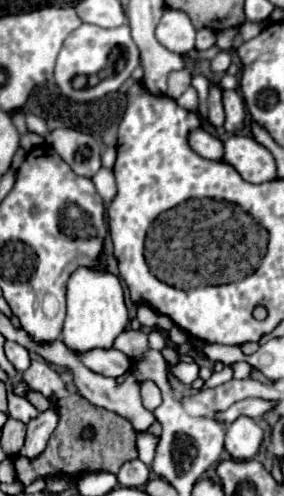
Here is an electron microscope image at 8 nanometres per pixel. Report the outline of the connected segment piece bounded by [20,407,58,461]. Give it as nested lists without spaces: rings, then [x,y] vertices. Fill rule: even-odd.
[[[56,407],[40,413],[38,419],[30,421],[28,431],[26,431],[26,441],[24,441],[24,447],[20,449],[20,455],[30,459],[30,461],[38,459],[44,453],[46,443],[50,439],[50,433],[56,429],[56,423],[58,423]]]

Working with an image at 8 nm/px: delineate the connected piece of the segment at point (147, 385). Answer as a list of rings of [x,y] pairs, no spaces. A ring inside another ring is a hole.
[[[142,381],[140,383],[140,393],[142,393],[142,403],[148,411],[154,411],[160,403],[162,403],[162,395],[160,389],[156,387],[156,383],[152,381]]]

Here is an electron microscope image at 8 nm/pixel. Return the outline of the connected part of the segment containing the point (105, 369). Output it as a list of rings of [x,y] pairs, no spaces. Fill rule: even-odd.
[[[94,349],[94,351],[82,353],[80,361],[90,371],[96,371],[96,373],[100,373],[104,377],[114,377],[114,379],[122,377],[132,367],[132,359],[128,355],[124,355],[122,351],[116,351],[116,349],[108,349],[108,351]]]

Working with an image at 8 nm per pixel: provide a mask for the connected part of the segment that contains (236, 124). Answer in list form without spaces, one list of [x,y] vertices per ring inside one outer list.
[[[224,91],[224,109],[226,109],[224,129],[228,133],[240,131],[246,121],[246,107],[242,95],[238,91]]]

